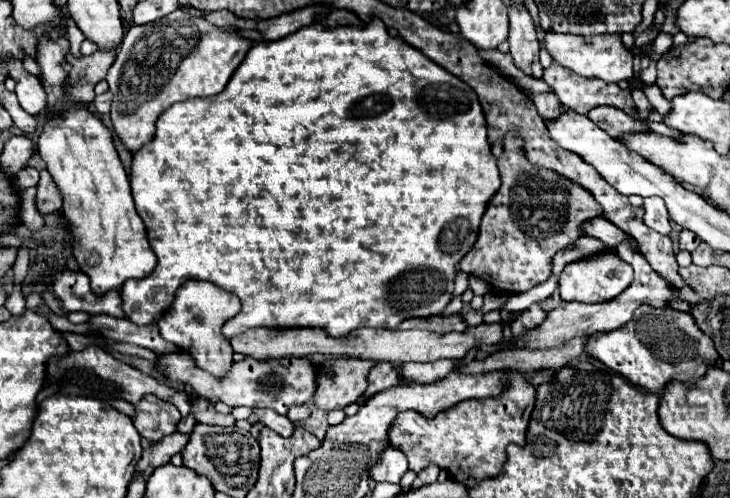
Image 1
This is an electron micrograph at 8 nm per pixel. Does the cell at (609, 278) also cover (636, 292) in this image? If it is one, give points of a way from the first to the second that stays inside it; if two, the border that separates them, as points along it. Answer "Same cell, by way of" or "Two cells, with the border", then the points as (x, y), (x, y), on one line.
Two cells, with the border (564, 302), (599, 304), (611, 301), (611, 299), (623, 293), (633, 282), (634, 269), (626, 261), (623, 261), (623, 258), (619, 257), (616, 252)

